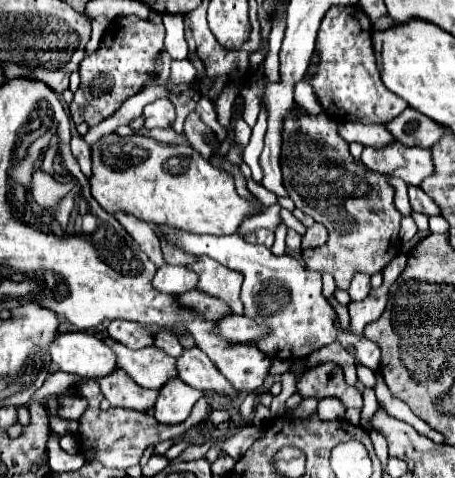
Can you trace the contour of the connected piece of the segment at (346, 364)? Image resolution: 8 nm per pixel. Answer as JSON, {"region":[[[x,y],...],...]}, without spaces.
{"region":[[[339,342],[326,345],[321,349],[311,353],[307,357],[305,370],[325,361],[337,363],[343,369],[347,383],[349,383],[349,385],[355,386],[358,380],[355,360],[353,356],[339,344]]]}

